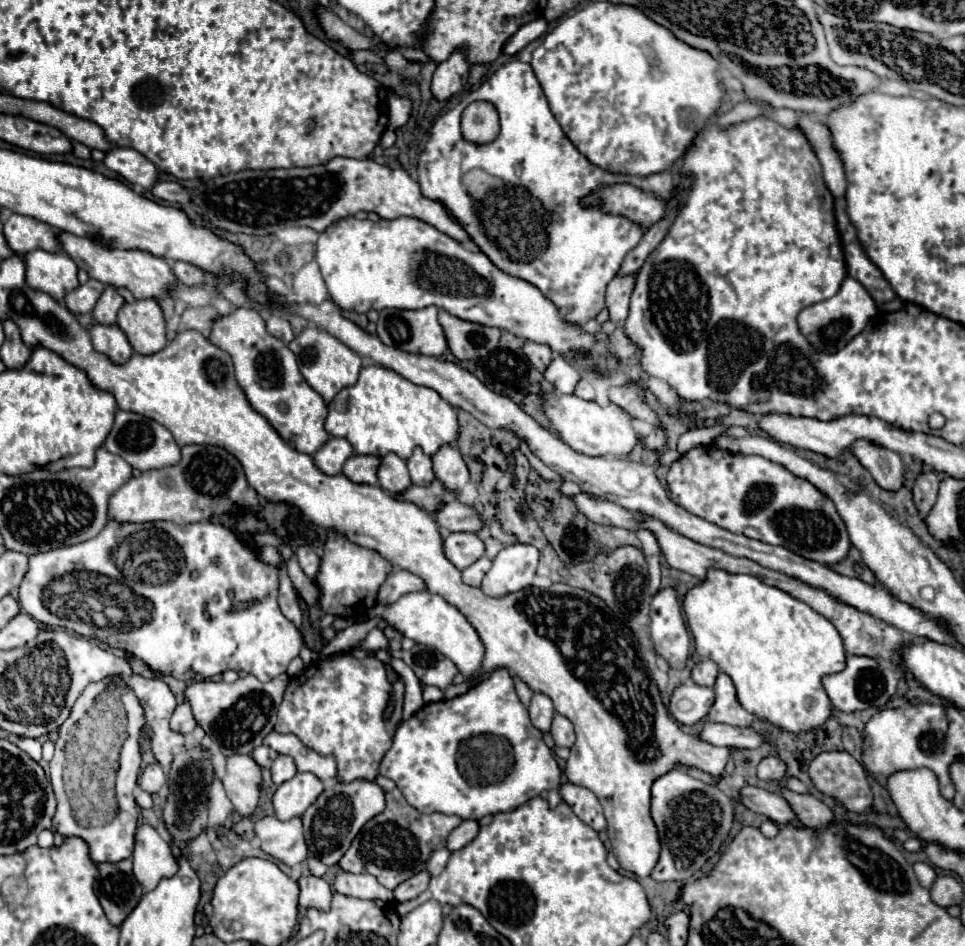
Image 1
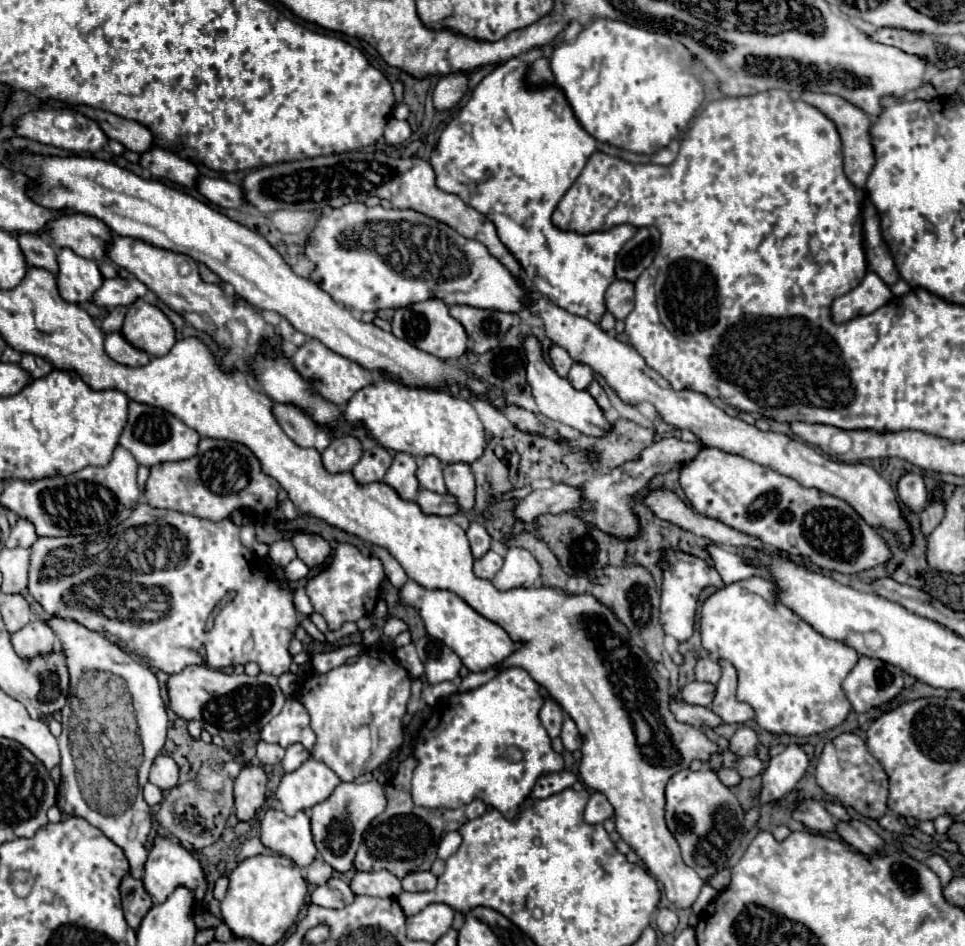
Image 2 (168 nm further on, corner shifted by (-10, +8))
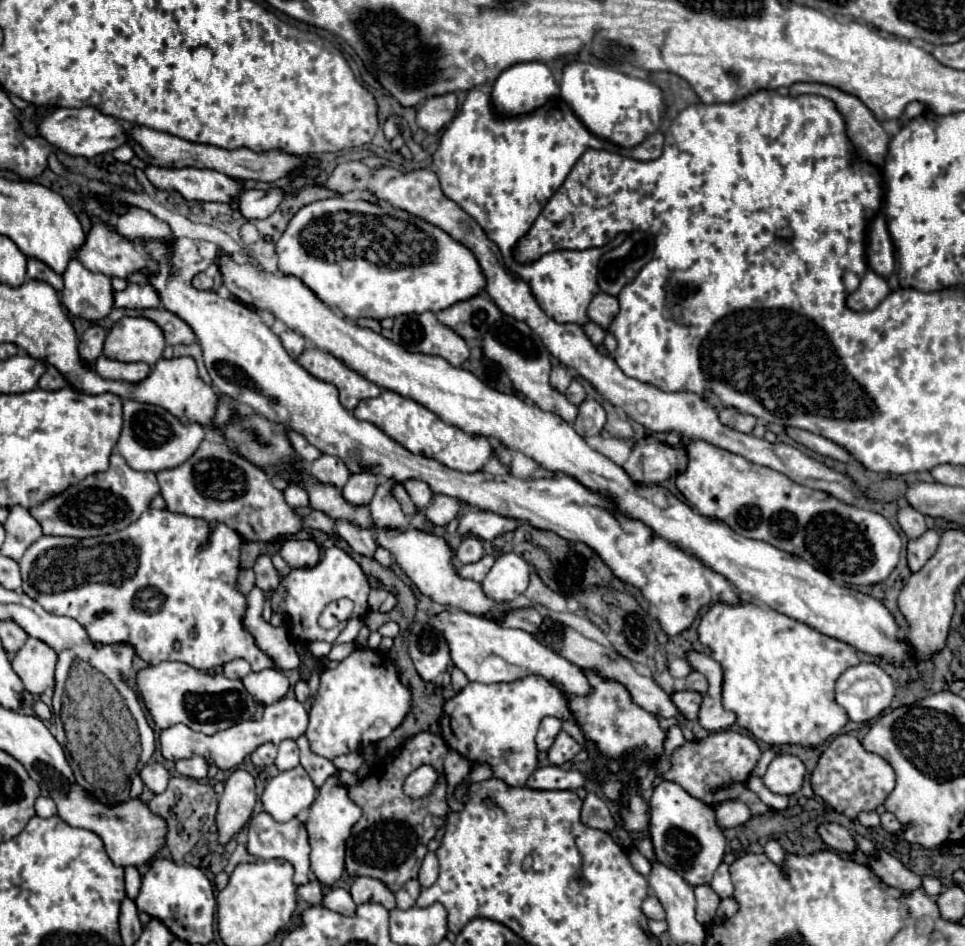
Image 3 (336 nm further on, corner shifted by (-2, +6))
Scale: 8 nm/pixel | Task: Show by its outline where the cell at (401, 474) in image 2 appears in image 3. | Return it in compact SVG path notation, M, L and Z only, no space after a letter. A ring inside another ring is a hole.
M393 480L381 482L369 504L371 520L381 530L405 530L409 524L409 518L403 514L399 502L389 494L389 486L393 484Z

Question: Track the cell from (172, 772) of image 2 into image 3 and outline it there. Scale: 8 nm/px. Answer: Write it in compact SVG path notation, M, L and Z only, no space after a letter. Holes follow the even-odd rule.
M157 762L145 764L139 774L141 774L141 780L145 782L145 786L147 786L153 794L161 794L161 790L165 790L165 786L167 786L167 782L169 782L169 774L167 774L165 766L161 766L161 764L157 764Z

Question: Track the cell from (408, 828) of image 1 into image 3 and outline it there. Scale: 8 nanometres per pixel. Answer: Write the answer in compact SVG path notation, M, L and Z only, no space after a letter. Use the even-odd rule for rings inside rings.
M419 732L413 738L409 738L403 746L395 748L389 756L373 764L365 780L347 788L349 798L357 806L361 806L361 812L363 812L359 822L355 822L355 826L351 828L351 836L347 840L345 866L351 878L357 878L357 876L375 878L383 882L391 892L397 892L407 880L417 878L421 862L427 854L427 844L433 838L425 830L423 820L427 814L433 814L433 818L439 816L437 820L439 824L443 824L445 816L449 814L447 778L443 772L443 760L447 752L449 752L449 746L443 742L439 734ZM423 764L433 766L439 774L439 780L429 796L421 800L413 800L403 792L403 782L411 772L415 772Z

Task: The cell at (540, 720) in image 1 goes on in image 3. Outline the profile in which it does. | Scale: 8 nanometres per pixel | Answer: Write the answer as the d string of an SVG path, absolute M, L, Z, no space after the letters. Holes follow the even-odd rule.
M551 716L543 718L541 726L539 726L539 732L537 732L537 738L535 738L537 750L539 752L547 752L553 746L553 742L555 742L559 732L561 732L561 720L551 718Z

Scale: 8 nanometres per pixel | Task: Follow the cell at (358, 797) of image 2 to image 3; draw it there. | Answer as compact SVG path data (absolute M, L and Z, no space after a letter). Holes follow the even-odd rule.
M331 776L321 786L313 806L309 808L309 818L305 822L309 832L309 842L311 842L311 872L321 886L331 888L341 878L345 870L345 864L343 864L345 840L349 838L351 828L359 818L361 818L361 808L355 802L351 802L347 788L335 776Z

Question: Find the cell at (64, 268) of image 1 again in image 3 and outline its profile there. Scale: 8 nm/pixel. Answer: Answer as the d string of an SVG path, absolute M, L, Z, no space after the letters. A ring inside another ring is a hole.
M71 258L67 270L63 272L63 282L63 304L73 316L99 322L111 314L113 286L109 276L95 274L77 258Z

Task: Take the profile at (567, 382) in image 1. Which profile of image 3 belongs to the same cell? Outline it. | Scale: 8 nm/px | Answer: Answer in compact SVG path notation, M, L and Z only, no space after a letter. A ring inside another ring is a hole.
M571 382L571 386L569 386L569 390L567 390L567 400L571 402L571 404L575 404L575 406L579 406L585 398L587 398L587 394L585 394L585 388L579 384L579 382Z

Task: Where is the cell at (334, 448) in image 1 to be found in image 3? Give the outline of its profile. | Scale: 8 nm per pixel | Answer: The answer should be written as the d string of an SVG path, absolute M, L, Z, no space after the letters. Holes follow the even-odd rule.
M321 454L321 458L309 464L309 472L317 482L329 484L335 488L343 488L345 482L349 480L347 466L339 458L333 458L329 454Z

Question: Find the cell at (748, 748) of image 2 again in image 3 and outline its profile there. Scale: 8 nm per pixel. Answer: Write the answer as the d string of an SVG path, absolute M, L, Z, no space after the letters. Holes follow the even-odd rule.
M733 730L713 732L707 738L685 742L683 746L675 748L671 756L671 768L663 772L661 778L679 784L685 792L689 792L693 798L701 800L703 804L711 808L723 802L737 800L749 806L753 818L759 818L759 816L767 816L773 812L773 808L765 806L759 800L759 796L747 788L747 778L751 770L757 766L759 758L761 758L761 750L753 738L733 732Z

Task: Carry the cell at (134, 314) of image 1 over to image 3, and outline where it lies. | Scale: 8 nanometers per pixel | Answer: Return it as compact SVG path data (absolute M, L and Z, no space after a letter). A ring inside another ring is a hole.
M121 318L107 334L103 356L119 362L155 364L165 350L161 330L147 318Z

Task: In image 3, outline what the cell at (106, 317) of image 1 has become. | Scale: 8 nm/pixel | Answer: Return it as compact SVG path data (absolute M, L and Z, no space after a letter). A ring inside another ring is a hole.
M91 324L83 334L81 334L81 340L79 340L79 356L81 360L95 368L95 362L97 358L101 356L103 352L103 342L105 342L105 330L99 326L99 324Z

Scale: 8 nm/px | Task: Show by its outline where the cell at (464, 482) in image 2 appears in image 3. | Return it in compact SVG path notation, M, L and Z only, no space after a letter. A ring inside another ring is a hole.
M441 494L433 496L431 504L425 510L425 518L433 524L433 526L447 526L459 512L459 502L455 498L445 498Z

